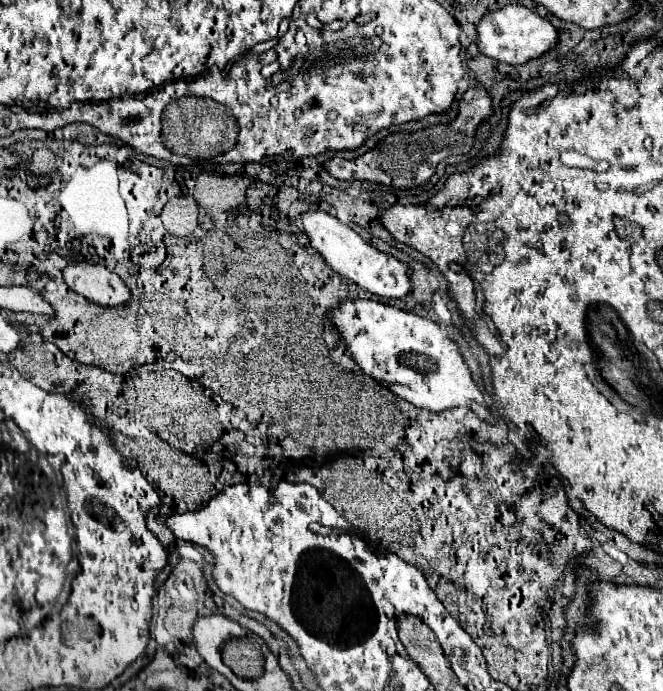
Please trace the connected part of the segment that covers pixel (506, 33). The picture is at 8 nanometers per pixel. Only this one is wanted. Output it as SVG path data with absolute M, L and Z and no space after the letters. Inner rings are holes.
M516 3L496 9L496 11L488 11L476 23L476 31L478 31L476 45L478 45L480 53L496 59L500 63L510 63L510 65L520 65L530 59L536 59L544 51L552 49L558 41L558 31L550 25L550 21L546 21L538 13L530 11L528 7L516 5Z

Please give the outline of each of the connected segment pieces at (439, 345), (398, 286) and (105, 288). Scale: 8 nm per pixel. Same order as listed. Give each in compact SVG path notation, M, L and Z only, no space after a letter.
M372 299L340 301L338 307L330 309L326 315L364 375L376 379L396 397L428 411L446 411L450 407L466 405L478 417L494 423L494 415L490 413L482 391L472 381L470 371L458 353L458 345L450 341L436 323Z
M306 211L302 213L302 231L308 237L314 251L318 251L324 261L332 267L334 273L354 281L358 287L380 295L400 299L410 291L408 267L400 263L396 257L380 253L376 247L366 243L356 231L352 231L346 223L328 215L326 211Z
M72 261L62 269L62 277L72 291L102 307L122 305L130 297L128 287L122 285L122 279L118 275L112 275L102 265Z

